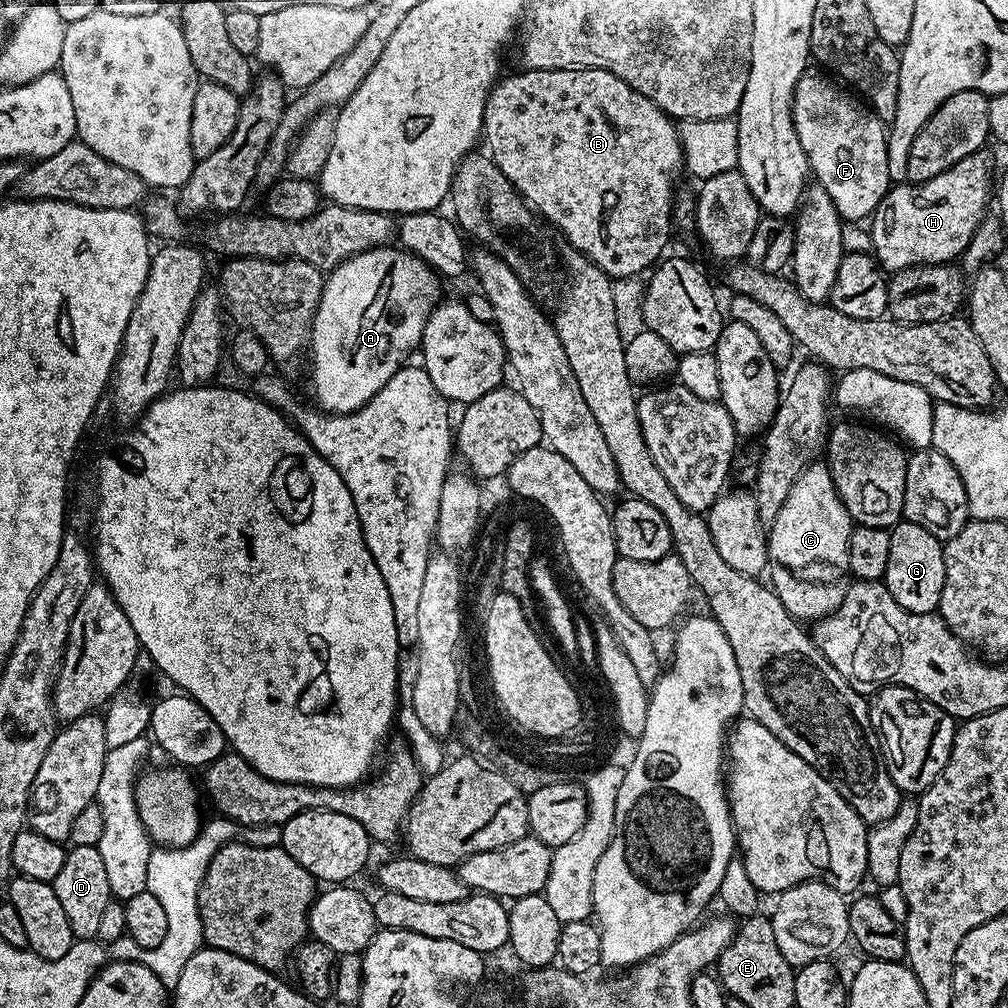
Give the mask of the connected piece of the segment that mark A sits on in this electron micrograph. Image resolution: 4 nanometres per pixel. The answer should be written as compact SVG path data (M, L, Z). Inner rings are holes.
M385 246L382 248L371 248L365 252L359 252L357 256L351 256L349 260L344 260L338 267L331 269L327 273L322 296L318 302L318 310L312 319L312 335L310 337L310 356L312 352L312 392L316 395L315 403L319 405L325 413L343 414L346 412L354 412L359 408L366 406L374 394L378 394L378 390L382 390L382 386L386 386L386 382L390 382L390 378L394 378L394 374L400 368L405 367L408 355L412 351L419 349L422 344L424 327L428 321L428 315L432 313L434 305L441 299L440 288L436 285L438 281L437 273L433 272L428 265L423 264L411 252L403 247Z

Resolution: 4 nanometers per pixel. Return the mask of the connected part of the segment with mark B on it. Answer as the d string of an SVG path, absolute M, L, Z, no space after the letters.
M587 68L586 70L520 70L517 76L505 75L497 79L492 91L486 98L484 107L484 131L482 144L485 144L487 155L492 157L494 166L506 174L517 192L545 221L549 220L566 239L571 247L582 253L587 260L597 264L607 276L636 276L640 271L651 269L665 255L664 247L668 244L668 235L674 232L672 209L674 207L674 193L677 191L676 179L684 168L684 147L680 144L680 129L672 117L667 116L650 98L638 94L622 78L610 74L606 70Z

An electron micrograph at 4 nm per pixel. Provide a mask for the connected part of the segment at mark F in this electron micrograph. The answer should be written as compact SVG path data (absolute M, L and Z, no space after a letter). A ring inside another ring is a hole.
M810 66L795 87L792 115L795 132L808 156L815 181L832 197L835 209L847 223L869 219L892 186L887 169L887 129L879 115L862 110L821 69Z

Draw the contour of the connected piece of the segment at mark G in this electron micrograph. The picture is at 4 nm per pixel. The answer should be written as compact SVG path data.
M905 519L892 525L890 531L890 562L886 562L882 583L890 590L898 606L911 612L935 613L940 607L942 586L946 578L944 544L936 540L930 530Z

